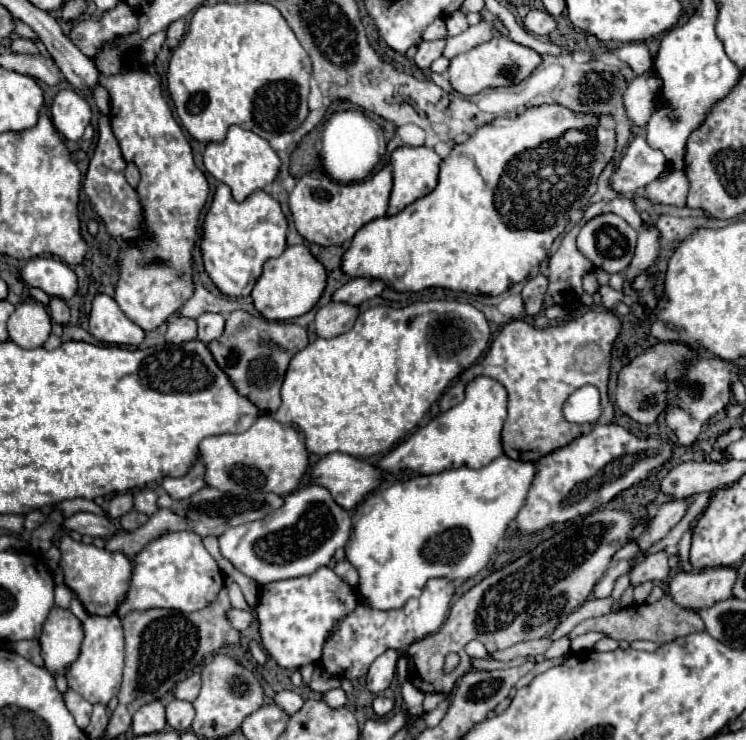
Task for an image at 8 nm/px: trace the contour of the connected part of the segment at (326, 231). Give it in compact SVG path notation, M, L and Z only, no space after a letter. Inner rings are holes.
M386 168L378 170L376 174L372 174L372 178L364 182L352 182L352 184L338 184L322 172L308 172L298 180L296 188L290 192L288 206L296 230L308 242L320 246L332 246L350 242L364 224L386 216L390 192L392 192L392 172Z

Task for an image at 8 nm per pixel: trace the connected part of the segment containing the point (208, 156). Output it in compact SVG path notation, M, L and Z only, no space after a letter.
M230 126L224 142L220 142L220 144L212 142L206 146L204 166L216 180L230 186L236 202L242 202L246 196L250 196L256 190L262 190L266 184L270 184L278 176L280 158L272 150L268 140L264 140L258 134L244 130L240 126Z

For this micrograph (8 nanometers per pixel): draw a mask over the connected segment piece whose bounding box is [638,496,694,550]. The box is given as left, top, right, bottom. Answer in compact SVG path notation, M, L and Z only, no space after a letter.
M688 496L688 498L682 498L682 500L670 500L670 502L666 502L666 504L662 504L656 512L656 518L652 520L652 524L650 524L650 530L648 532L644 532L640 538L638 538L638 546L640 546L640 550L646 550L650 544L654 544L654 542L658 542L660 538L664 538L668 532L670 532L670 528L672 526L676 526L682 518L684 518L684 514L686 514L686 510L692 506L692 502L694 502L694 496Z

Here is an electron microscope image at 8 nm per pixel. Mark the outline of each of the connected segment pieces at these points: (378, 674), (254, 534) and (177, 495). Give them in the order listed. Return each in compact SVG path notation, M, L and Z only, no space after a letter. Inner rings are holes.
M386 650L384 654L380 654L370 670L368 670L368 688L370 692L378 694L382 690L386 690L394 678L396 672L396 660L398 660L398 652L396 650Z
M312 482L288 494L284 498L284 506L270 512L266 518L224 530L218 542L220 554L230 560L236 570L258 584L268 584L274 580L306 576L322 566L328 566L334 552L348 542L350 532L350 512L342 510L342 506L334 502L330 490Z
M196 464L192 472L182 478L164 478L162 486L174 500L188 500L206 486L206 468L202 464Z

